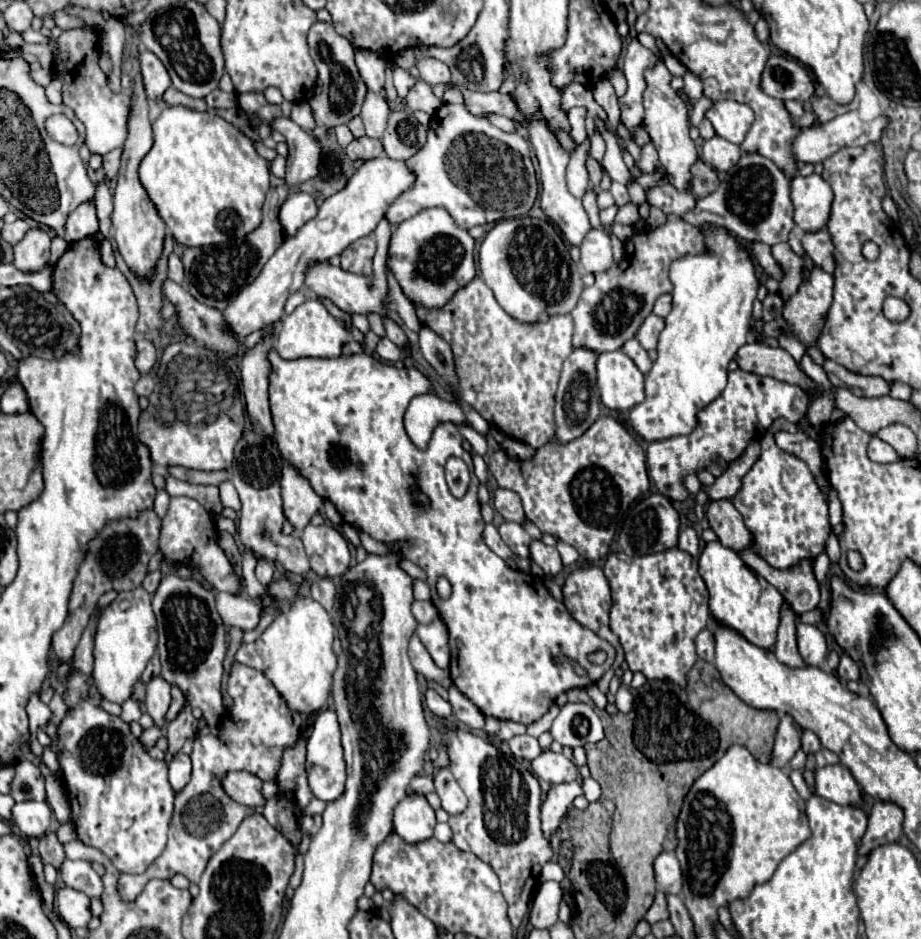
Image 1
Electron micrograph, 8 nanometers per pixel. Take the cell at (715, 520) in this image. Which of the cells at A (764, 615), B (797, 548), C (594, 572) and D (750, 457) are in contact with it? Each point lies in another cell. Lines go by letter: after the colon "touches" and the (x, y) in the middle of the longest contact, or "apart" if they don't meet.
A: touches (727, 547)
B: touches (743, 521)
C: apart
D: touches (720, 499)

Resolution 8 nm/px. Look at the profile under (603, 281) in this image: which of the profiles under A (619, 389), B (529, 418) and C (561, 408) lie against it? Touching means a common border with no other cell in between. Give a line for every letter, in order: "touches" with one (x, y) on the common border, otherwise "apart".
A: touches (610, 350)
B: touches (572, 331)
C: touches (588, 348)

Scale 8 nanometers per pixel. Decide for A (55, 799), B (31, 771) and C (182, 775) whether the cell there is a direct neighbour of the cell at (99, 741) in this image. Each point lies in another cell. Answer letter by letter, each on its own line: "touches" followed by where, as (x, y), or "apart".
A: touches (68, 799)
B: apart
C: touches (169, 783)

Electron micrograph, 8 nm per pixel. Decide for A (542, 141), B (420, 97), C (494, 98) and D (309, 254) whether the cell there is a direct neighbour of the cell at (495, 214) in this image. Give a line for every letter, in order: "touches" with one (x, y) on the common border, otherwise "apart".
A: touches (539, 192)
B: touches (437, 109)
C: touches (472, 113)
D: touches (402, 191)

